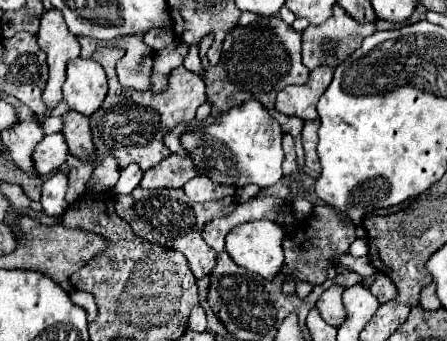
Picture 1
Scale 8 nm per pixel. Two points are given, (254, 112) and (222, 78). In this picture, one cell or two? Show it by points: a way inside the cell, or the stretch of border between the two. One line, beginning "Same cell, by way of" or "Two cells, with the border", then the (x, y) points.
Two cells, with the border (211, 124), (221, 118), (224, 113), (240, 106), (243, 102), (259, 101), (267, 109), (267, 112), (280, 124), (281, 130), (284, 133)

